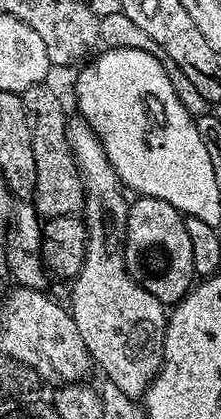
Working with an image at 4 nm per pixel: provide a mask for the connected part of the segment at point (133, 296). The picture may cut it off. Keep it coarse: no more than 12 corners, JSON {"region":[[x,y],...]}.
{"region":[[80,118],[63,135],[85,185],[73,321],[104,379],[144,397],[166,305],[124,268],[129,204]]}

